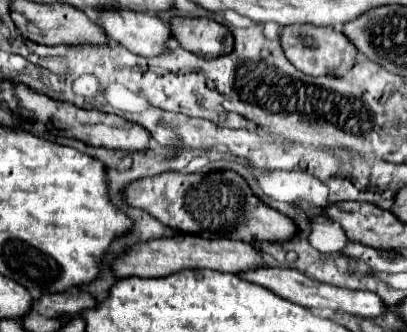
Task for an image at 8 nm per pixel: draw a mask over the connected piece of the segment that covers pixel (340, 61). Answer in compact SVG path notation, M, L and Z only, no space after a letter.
M280 27L280 45L286 59L306 75L344 75L356 61L356 47L334 27Z

